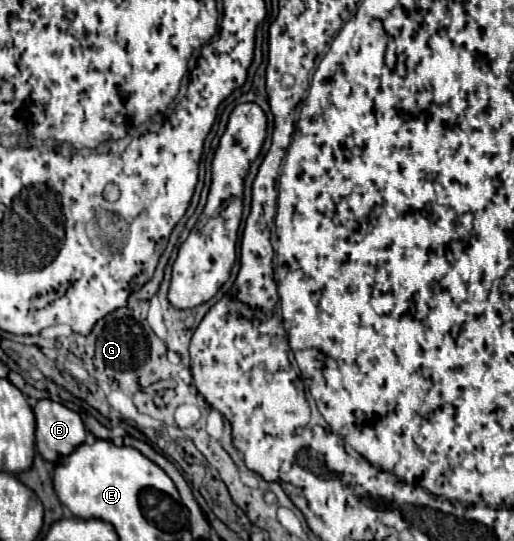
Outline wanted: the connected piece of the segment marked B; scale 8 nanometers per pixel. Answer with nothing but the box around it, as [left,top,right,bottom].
[33,400,85,464]

